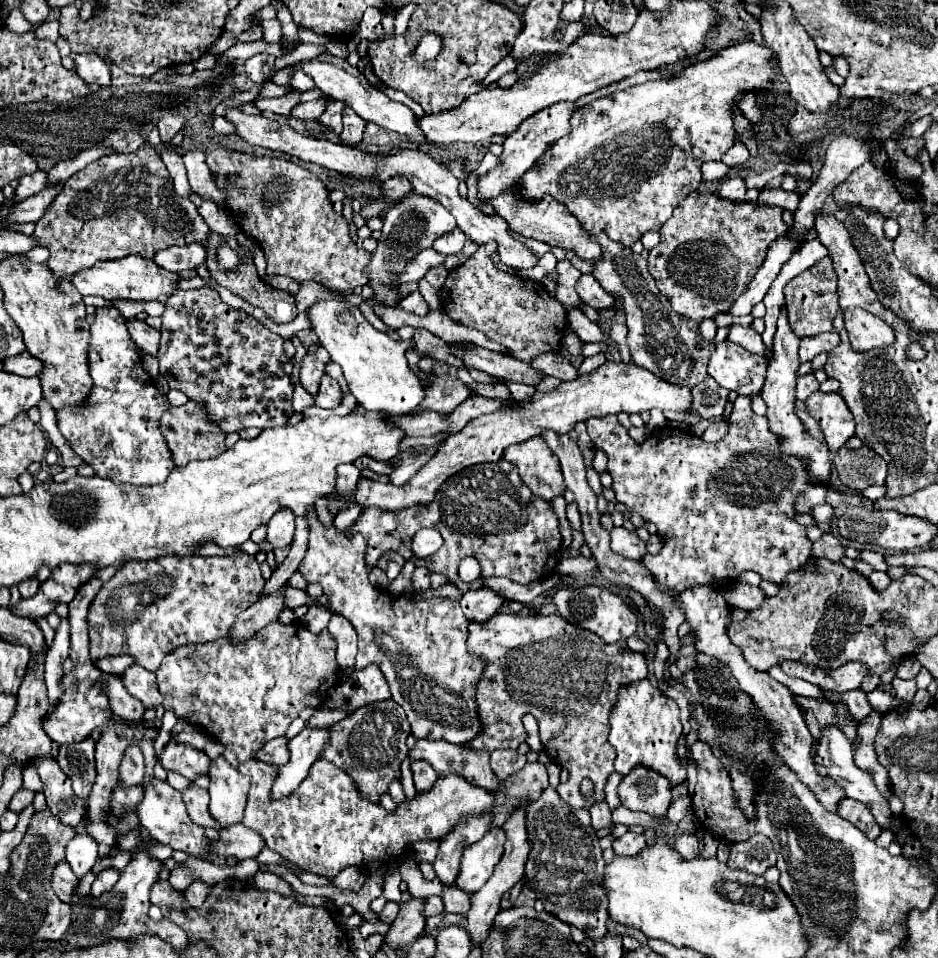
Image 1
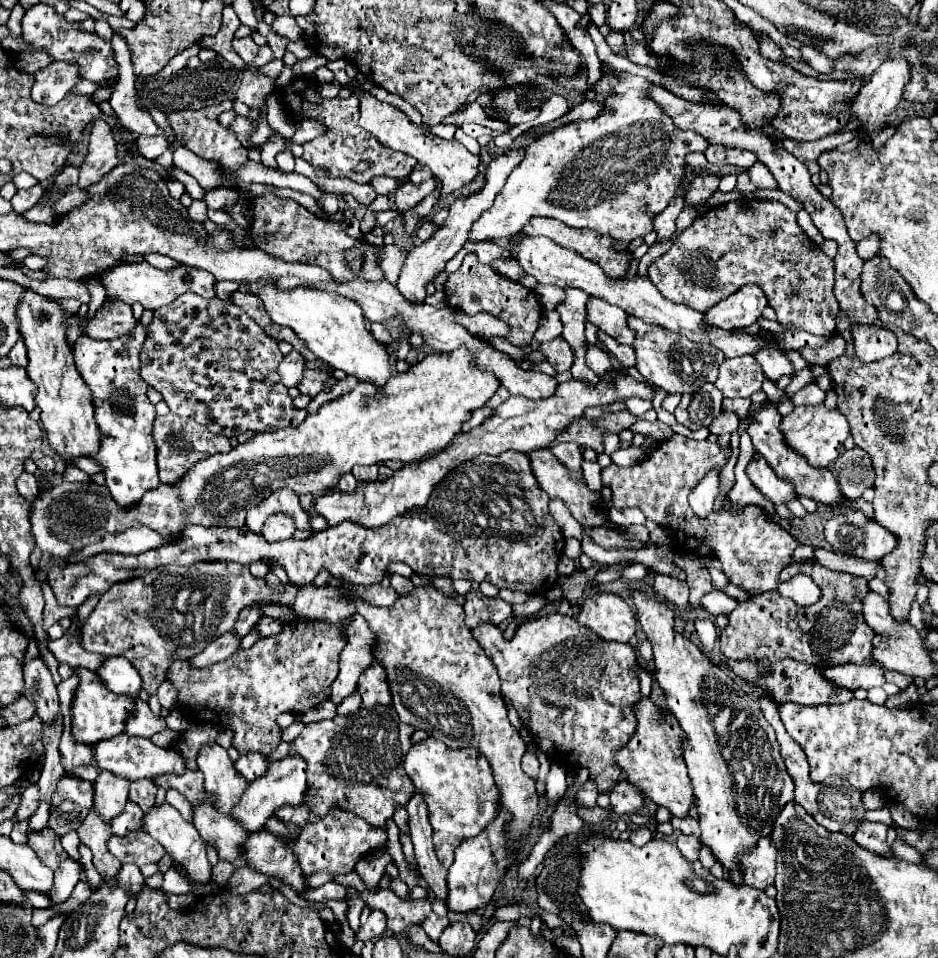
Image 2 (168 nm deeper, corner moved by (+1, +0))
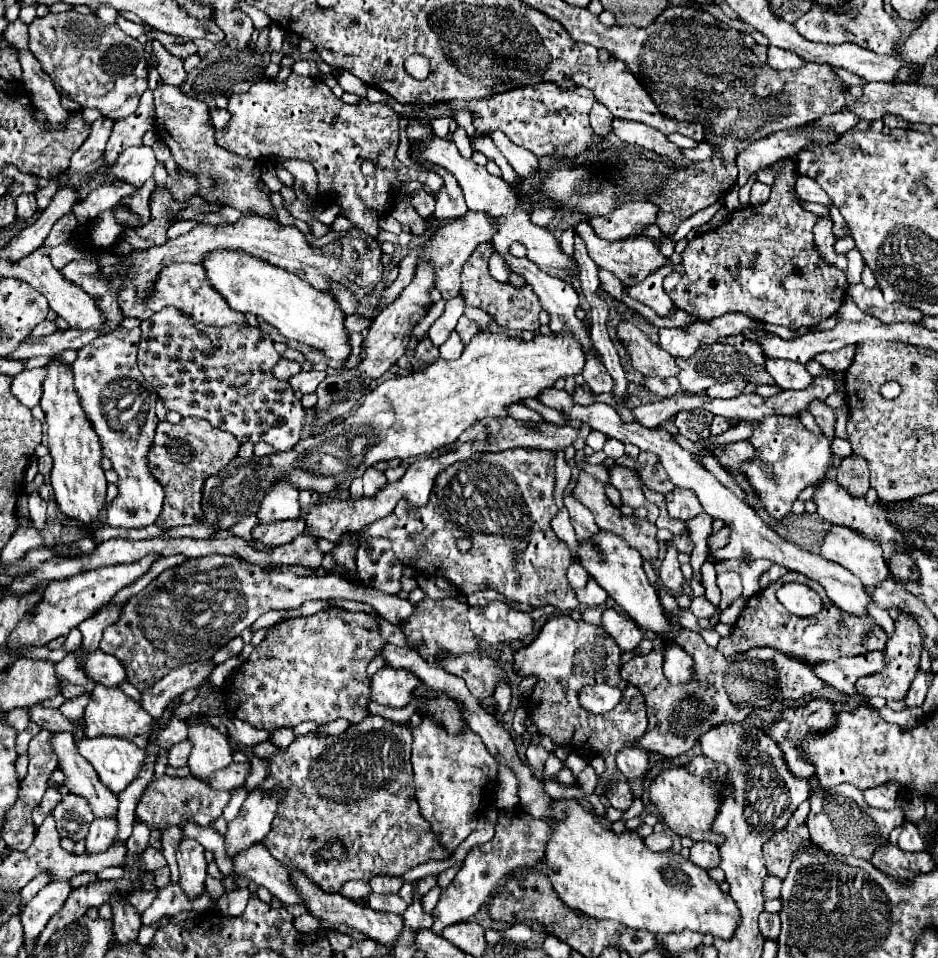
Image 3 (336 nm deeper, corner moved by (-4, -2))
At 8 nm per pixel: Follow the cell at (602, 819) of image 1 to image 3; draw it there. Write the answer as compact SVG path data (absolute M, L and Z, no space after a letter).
M586 764L586 768L578 774L578 788L582 790L582 794L586 794L586 796L590 796L590 794L594 794L594 788L596 788L596 772L594 772L594 768L590 766L590 764Z

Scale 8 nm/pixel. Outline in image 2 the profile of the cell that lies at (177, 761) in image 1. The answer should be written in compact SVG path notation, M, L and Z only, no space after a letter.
M119 734L115 738L103 740L93 746L95 760L103 770L111 770L123 778L139 780L139 778L155 778L159 774L183 774L187 770L185 758L177 748L161 748L155 746L149 738L131 738L127 734Z

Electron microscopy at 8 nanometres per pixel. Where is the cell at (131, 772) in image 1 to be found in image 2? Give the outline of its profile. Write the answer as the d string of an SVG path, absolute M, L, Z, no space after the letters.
M103 770L95 780L93 806L105 822L115 818L115 814L123 810L129 796L129 784L131 784L129 778L121 778L109 770Z

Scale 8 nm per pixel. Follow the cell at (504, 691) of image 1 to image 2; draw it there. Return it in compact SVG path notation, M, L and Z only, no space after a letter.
M561 614L527 620L515 630L511 640L503 636L501 626L491 624L473 628L473 638L499 670L501 696L505 704L511 704L517 710L535 744L549 756L549 760L569 764L569 768L587 768L591 780L599 786L599 792L611 790L621 776L621 770L613 760L613 750L623 746L623 742L627 742L627 738L635 732L633 706L641 698L639 678L635 676L635 668L639 664L635 648L631 644L605 642L593 630L579 626L575 618Z

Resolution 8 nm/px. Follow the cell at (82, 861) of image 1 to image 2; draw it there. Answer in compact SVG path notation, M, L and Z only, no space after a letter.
M67 858L59 864L59 868L55 870L55 894L49 894L55 904L59 904L71 896L75 884L81 878L81 872L83 872L81 860Z

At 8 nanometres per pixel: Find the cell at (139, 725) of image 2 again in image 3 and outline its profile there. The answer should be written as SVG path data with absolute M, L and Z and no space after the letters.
M172 718L162 730L158 730L156 734L156 740L160 744L160 748L166 748L170 750L174 744L178 744L180 740L186 740L186 724L184 720L178 720L178 718Z

